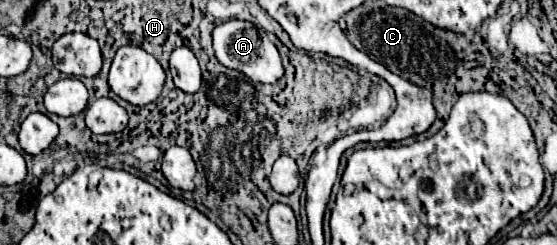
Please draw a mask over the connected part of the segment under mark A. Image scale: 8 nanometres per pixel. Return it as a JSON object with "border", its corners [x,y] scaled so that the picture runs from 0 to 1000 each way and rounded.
{"border":[[[438,82],[399,90],[384,114],[381,163],[384,163],[384,212],[388,212],[391,253],[406,278],[442,302],[452,335],[492,343],[510,310],[499,196],[481,163],[481,139],[467,114],[460,114],[452,90],[438,90]]]}

